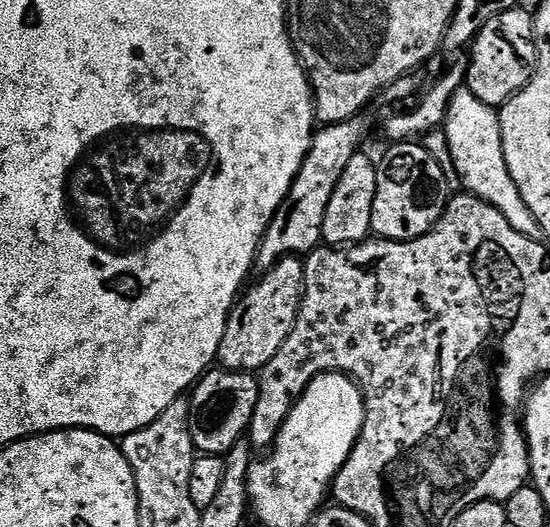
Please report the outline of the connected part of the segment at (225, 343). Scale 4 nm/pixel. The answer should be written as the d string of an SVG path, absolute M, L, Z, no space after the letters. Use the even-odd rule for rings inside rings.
M300 257L284 258L264 271L262 282L250 285L233 303L229 319L219 344L217 362L226 370L259 372L283 348L283 340L291 336L299 316L301 297L305 287L305 264Z

